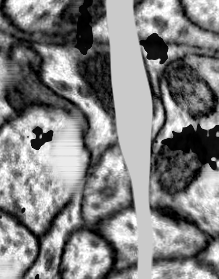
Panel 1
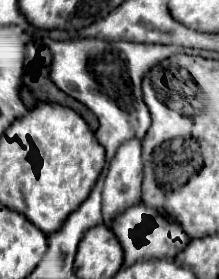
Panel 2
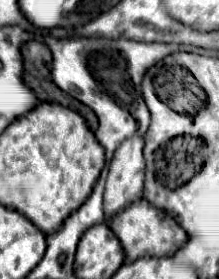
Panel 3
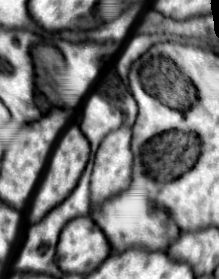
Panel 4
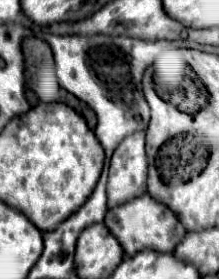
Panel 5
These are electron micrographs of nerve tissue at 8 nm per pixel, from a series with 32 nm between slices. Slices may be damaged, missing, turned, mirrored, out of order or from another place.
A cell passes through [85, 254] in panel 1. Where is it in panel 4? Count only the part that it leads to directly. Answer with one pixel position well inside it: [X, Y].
[83, 246]

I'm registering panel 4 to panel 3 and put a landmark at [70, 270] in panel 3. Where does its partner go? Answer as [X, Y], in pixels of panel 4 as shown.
[51, 261]

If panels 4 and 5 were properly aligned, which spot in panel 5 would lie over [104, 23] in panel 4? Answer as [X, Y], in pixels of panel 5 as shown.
[91, 17]

